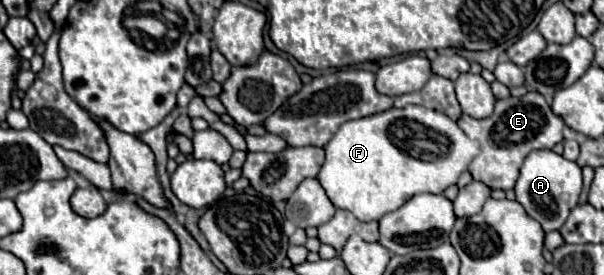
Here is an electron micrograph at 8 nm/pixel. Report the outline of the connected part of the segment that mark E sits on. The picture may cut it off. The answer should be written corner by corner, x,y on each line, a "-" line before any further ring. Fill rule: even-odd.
528,92
522,98
496,100
494,114
486,120
474,120
468,114
462,114
458,118
458,126
470,140
480,144
478,158
474,158
468,166
474,180
480,180
490,188
502,190
514,188
520,166
532,150
550,150
554,144
562,142
564,130
564,122
560,122
560,118
552,114
550,104
546,104
546,100
536,92

